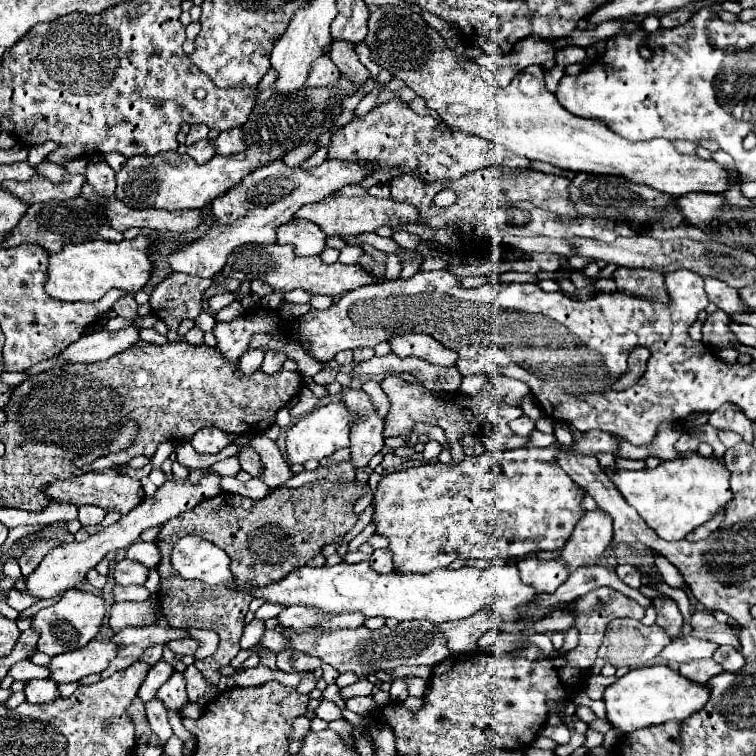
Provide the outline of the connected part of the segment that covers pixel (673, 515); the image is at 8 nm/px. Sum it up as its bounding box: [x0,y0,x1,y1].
[602,452,732,540]

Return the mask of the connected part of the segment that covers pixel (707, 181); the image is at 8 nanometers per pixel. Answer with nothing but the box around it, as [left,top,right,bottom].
[364,6,738,198]

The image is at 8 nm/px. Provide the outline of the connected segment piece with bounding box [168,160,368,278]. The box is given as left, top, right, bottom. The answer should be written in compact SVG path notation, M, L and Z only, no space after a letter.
M282 160L272 162L266 168L258 168L240 186L232 186L228 194L222 194L218 200L210 204L210 214L214 218L214 224L204 232L202 238L178 246L168 254L168 264L172 270L212 278L216 272L222 270L226 264L226 256L242 244L272 244L276 242L276 228L288 220L294 218L294 214L312 202L320 202L326 196L334 194L342 186L360 182L368 176L368 170L360 164L346 164L338 160L326 160L322 166L314 170L314 174L304 172L300 168L288 168Z

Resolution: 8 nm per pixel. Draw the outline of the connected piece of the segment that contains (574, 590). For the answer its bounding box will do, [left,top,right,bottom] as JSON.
[534,566,650,608]

